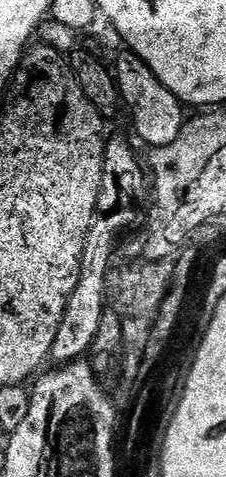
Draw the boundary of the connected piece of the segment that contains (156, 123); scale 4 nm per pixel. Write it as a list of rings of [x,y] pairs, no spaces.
[[[123,49],[119,60],[113,63],[115,84],[119,86],[119,98],[124,108],[131,110],[131,123],[139,134],[141,142],[150,147],[164,147],[177,141],[177,133],[181,133],[185,122],[184,104],[164,85],[160,79],[141,61],[141,57],[134,55],[130,49]]]

